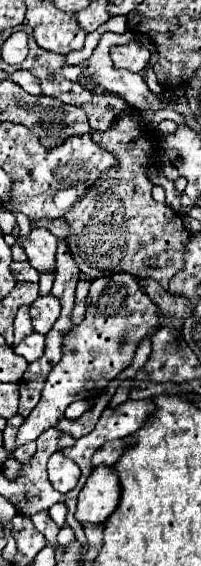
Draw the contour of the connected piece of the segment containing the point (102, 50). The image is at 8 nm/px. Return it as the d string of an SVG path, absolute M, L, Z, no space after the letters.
M127 31L123 35L115 35L115 33L105 33L95 49L95 53L89 59L89 73L91 77L95 77L99 81L99 85L109 91L115 93L119 97L123 97L131 107L145 111L145 109L165 109L169 105L169 101L165 97L155 97L145 81L141 79L139 73L127 73L121 69L115 69L111 59L109 59L109 49L115 43L123 43L123 41L131 41L133 33Z

